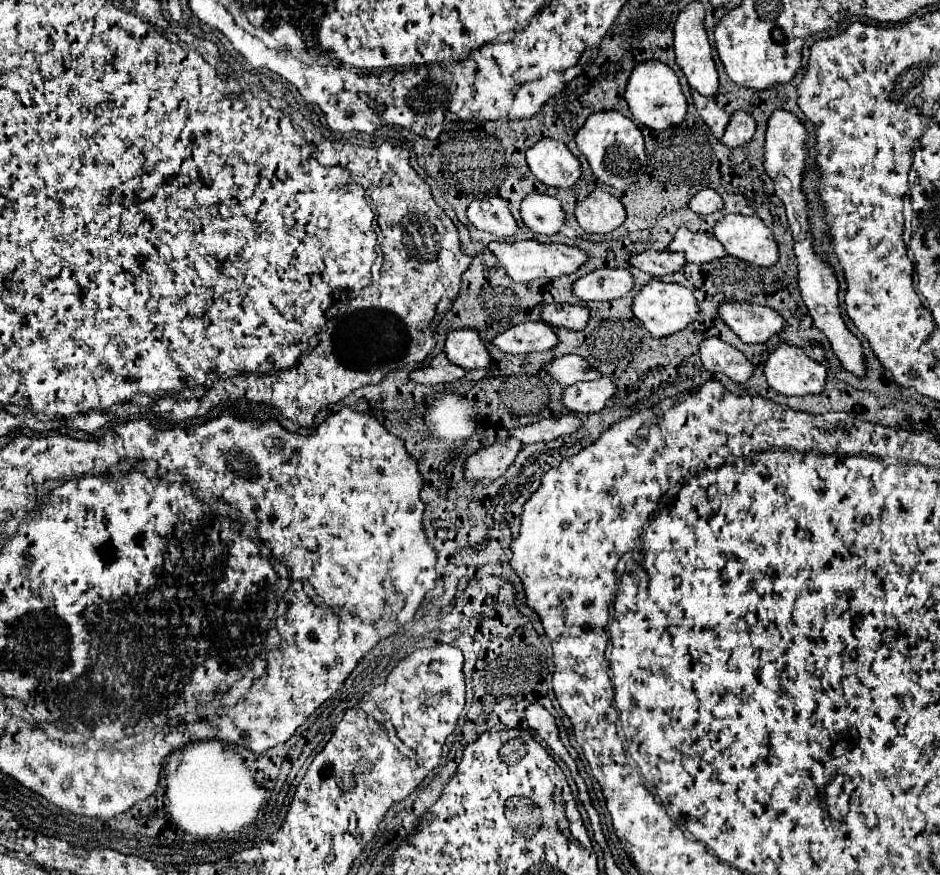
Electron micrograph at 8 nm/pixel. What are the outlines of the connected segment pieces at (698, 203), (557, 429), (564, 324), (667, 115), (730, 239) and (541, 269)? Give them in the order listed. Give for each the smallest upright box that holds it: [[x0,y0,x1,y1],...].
[[689,188,723,214],[511,414,581,444],[541,304,589,330],[625,60,687,130],[713,214,777,266],[487,240,587,282]]

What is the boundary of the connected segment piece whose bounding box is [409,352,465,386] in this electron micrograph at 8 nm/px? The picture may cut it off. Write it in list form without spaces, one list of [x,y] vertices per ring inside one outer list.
[[[441,352],[437,354],[429,366],[425,368],[419,368],[419,370],[413,370],[409,374],[409,378],[417,384],[425,384],[425,386],[437,386],[441,382],[453,382],[453,380],[459,380],[465,376],[465,370],[455,366],[455,364],[449,364],[447,356]]]

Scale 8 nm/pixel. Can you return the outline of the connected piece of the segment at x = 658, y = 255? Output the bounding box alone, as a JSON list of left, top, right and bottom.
[629,250,685,276]

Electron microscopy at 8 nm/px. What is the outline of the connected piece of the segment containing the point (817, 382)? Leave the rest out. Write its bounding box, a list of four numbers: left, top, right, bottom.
[765,342,825,396]

